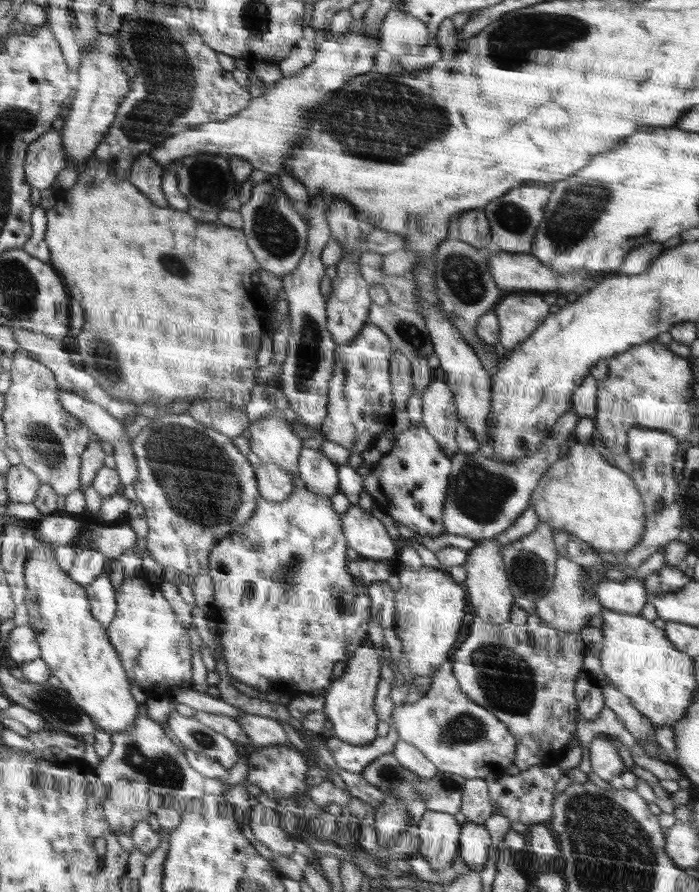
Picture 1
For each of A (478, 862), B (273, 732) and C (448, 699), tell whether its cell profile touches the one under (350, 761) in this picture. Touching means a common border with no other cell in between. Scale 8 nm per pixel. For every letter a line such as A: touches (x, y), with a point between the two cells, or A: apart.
A: apart
B: apart
C: touches (395, 727)

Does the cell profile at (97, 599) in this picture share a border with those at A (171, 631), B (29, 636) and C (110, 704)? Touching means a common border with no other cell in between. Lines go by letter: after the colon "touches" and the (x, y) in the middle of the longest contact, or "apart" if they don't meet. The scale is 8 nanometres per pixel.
A: touches (116, 607)
B: apart
C: touches (95, 616)

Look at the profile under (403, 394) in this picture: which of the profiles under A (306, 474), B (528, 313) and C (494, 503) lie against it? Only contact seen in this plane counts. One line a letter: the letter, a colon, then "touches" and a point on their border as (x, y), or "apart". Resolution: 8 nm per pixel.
A: apart
B: apart
C: apart

